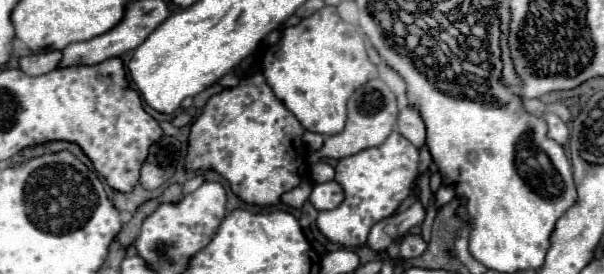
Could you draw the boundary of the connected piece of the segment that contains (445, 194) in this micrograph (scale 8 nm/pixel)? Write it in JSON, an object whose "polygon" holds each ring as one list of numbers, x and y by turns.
{"polygon":[[440,186,440,190,438,190,436,196,434,196,436,210,440,210,440,208,442,208,444,204,448,204,452,198,454,198,454,188,452,188,452,186]]}

